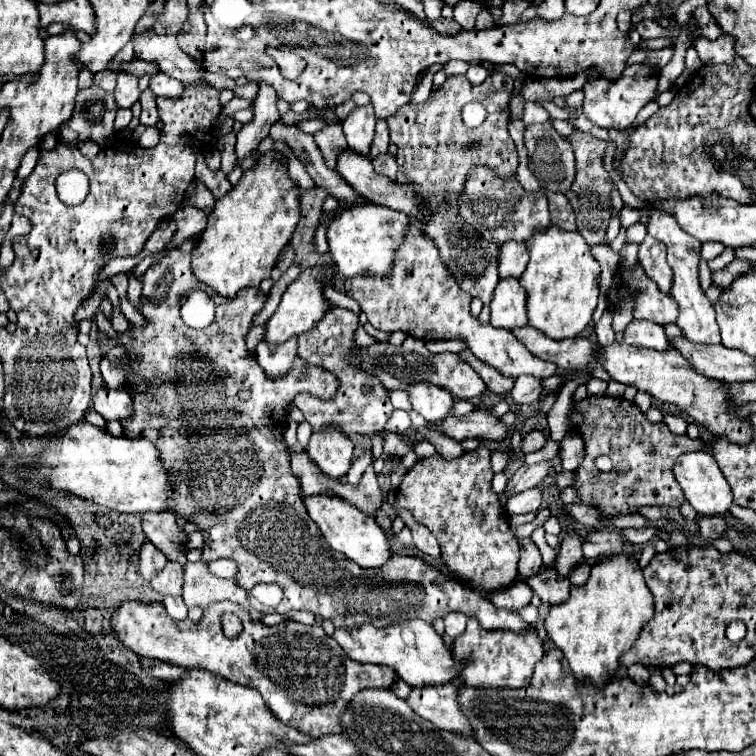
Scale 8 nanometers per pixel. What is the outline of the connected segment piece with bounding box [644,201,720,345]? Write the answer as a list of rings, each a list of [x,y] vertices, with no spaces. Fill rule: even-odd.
[[[644,201],[646,211],[650,213],[648,217],[648,235],[662,241],[668,249],[668,265],[674,271],[674,285],[670,289],[670,295],[676,299],[676,303],[680,305],[680,315],[676,325],[684,331],[684,337],[692,343],[700,343],[700,345],[710,345],[710,343],[720,343],[720,331],[714,319],[714,307],[712,303],[706,299],[700,283],[698,283],[698,261],[700,261],[700,243],[696,243],[696,239],[692,239],[692,235],[688,235],[686,231],[680,231],[680,225],[676,223],[676,219],[672,219],[672,215],[660,215],[660,211],[656,211],[656,207],[652,207],[650,201]]]

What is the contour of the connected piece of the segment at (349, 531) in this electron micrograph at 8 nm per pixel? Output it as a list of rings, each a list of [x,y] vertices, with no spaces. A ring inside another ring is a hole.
[[[312,495],[304,499],[304,505],[308,509],[310,519],[320,527],[324,539],[330,543],[330,547],[338,553],[344,553],[348,559],[356,561],[360,567],[382,567],[390,559],[390,547],[384,531],[378,527],[378,523],[364,515],[360,509],[352,507],[340,497],[326,497],[326,495]]]

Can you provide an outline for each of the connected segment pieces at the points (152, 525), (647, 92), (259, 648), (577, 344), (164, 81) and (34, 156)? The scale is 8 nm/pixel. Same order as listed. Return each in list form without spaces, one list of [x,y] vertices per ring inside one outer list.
[[[144,513],[142,521],[146,537],[168,557],[176,559],[180,565],[188,563],[186,551],[180,551],[180,543],[186,539],[182,525],[178,525],[176,513]]]
[[[630,67],[624,69],[624,75],[622,79],[616,79],[616,81],[609,81],[605,78],[594,79],[594,81],[588,81],[584,85],[584,103],[582,103],[582,111],[584,115],[598,127],[606,127],[606,129],[618,129],[618,131],[626,131],[638,111],[650,103],[654,97],[658,95],[658,71],[656,69],[650,69],[650,73],[646,75],[636,75],[630,83]]]
[[[128,601],[116,607],[112,625],[120,641],[142,657],[160,659],[184,669],[206,669],[234,683],[256,687],[280,721],[316,737],[342,733],[336,721],[340,721],[344,707],[348,707],[356,693],[372,687],[392,689],[398,681],[398,675],[390,667],[358,663],[346,657],[342,647],[320,625],[296,625],[296,621],[290,621],[288,625],[268,627],[252,621],[246,611],[240,611],[238,617],[244,623],[244,631],[228,639],[222,633],[222,615],[226,611],[234,611],[230,601],[214,603],[204,609],[200,623],[192,623],[190,619],[174,621],[162,603]]]
[[[516,327],[512,333],[540,359],[552,361],[558,367],[566,371],[592,367],[598,361],[596,355],[596,343],[588,337],[576,337],[576,339],[562,339],[554,341],[548,339],[542,331],[536,331],[534,327]]]
[[[158,73],[158,75],[152,75],[152,79],[150,79],[150,89],[152,89],[158,97],[178,99],[178,95],[182,93],[182,83],[180,83],[178,79],[168,77],[166,73]]]
[[[32,147],[32,151],[28,151],[28,155],[24,155],[24,159],[20,163],[20,171],[16,171],[16,177],[18,179],[26,179],[32,173],[36,161],[38,161],[38,149]]]

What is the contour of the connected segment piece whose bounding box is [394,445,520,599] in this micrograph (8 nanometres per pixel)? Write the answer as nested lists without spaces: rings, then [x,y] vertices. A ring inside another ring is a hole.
[[[484,445],[450,461],[432,455],[420,459],[402,477],[394,501],[394,511],[410,511],[418,523],[434,533],[448,571],[484,599],[512,587],[518,579],[520,551],[508,527],[508,515],[502,513],[498,495],[492,491],[492,475],[490,451]]]

